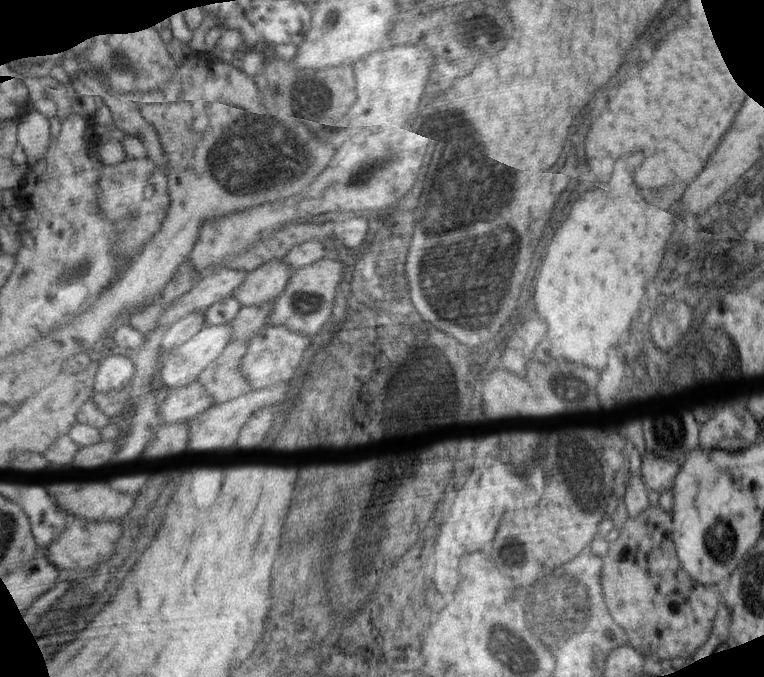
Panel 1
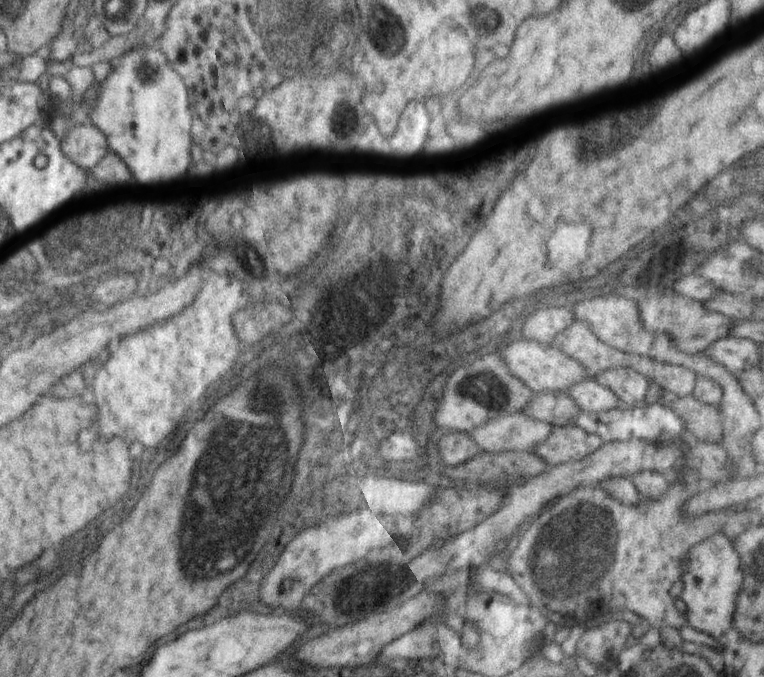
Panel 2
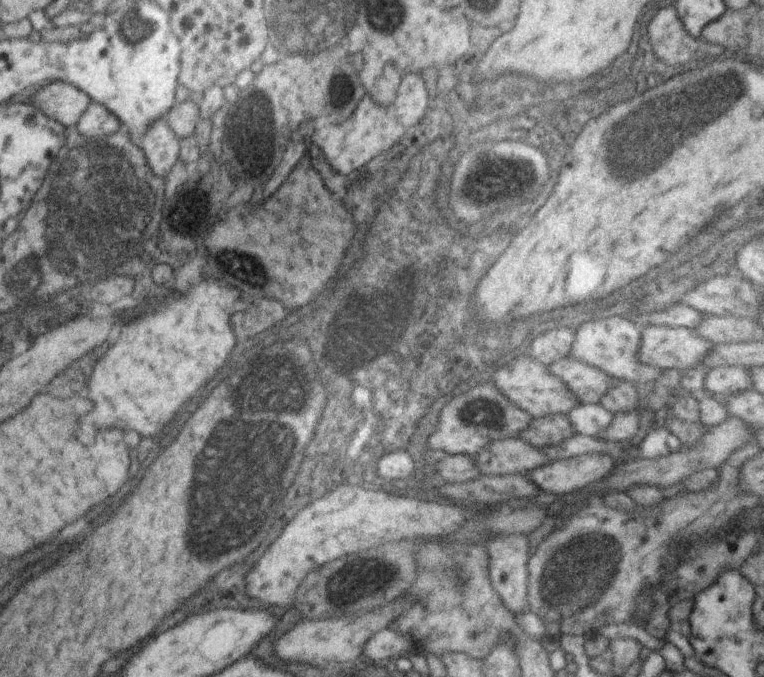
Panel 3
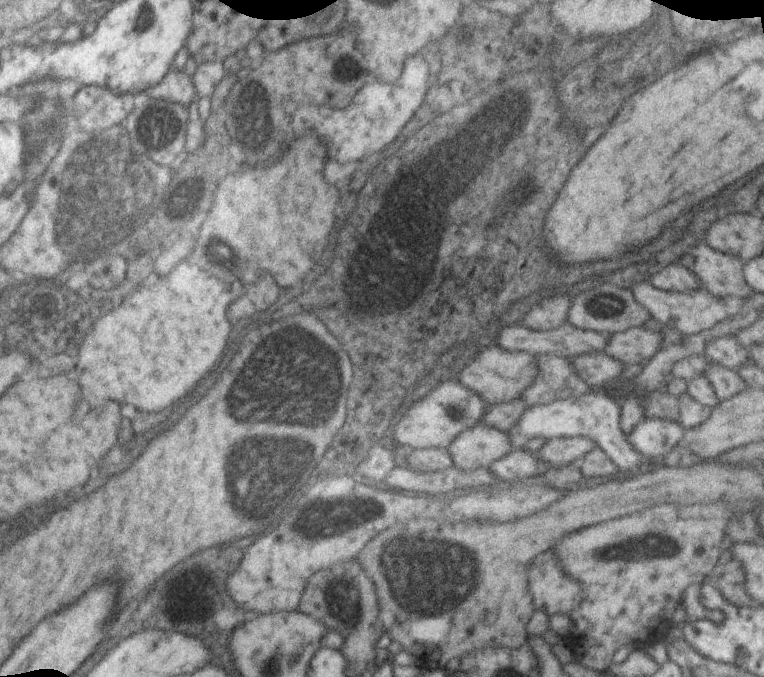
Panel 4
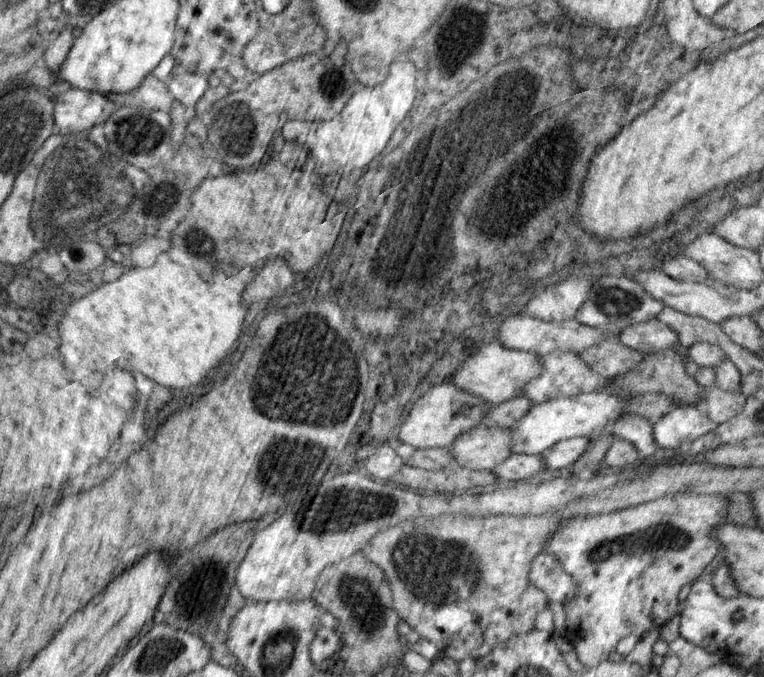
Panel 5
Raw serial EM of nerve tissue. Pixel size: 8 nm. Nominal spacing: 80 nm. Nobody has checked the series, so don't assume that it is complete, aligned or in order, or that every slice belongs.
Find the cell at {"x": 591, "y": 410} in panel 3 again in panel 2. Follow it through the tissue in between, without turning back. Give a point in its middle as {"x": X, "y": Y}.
{"x": 592, "y": 396}

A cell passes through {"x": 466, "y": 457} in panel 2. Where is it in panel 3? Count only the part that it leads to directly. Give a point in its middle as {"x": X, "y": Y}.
{"x": 455, "y": 469}

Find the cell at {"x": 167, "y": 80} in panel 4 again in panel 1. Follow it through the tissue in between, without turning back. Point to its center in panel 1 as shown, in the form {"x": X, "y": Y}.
{"x": 657, "y": 474}

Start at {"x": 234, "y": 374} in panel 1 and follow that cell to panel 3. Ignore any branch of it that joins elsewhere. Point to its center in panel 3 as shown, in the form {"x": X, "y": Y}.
{"x": 589, "y": 383}

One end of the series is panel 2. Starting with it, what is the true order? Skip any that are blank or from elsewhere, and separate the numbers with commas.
2, 3, 1, 4, 5

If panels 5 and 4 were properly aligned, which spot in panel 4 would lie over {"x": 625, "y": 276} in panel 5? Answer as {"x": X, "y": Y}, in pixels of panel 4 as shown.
{"x": 605, "y": 282}

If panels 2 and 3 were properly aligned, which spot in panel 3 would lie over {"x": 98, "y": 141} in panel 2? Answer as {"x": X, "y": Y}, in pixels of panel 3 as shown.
{"x": 85, "y": 99}

